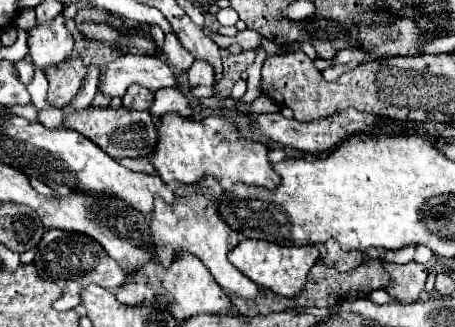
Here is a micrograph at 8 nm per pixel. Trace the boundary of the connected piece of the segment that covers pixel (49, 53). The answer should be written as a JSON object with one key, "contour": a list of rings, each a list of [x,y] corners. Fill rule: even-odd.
{"contour":[[[57,16],[49,24],[35,26],[29,32],[29,54],[33,64],[41,72],[61,64],[71,54],[71,50],[73,50],[73,38],[69,36],[61,16]]]}

